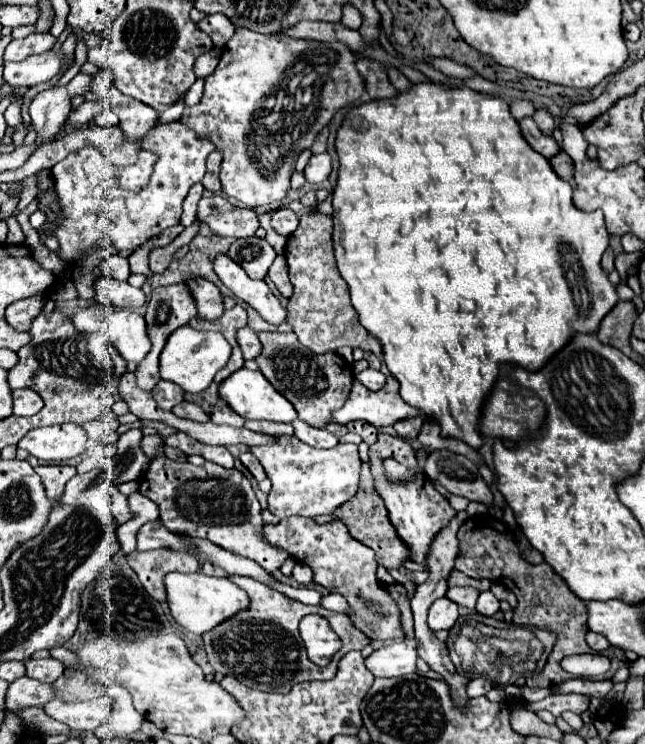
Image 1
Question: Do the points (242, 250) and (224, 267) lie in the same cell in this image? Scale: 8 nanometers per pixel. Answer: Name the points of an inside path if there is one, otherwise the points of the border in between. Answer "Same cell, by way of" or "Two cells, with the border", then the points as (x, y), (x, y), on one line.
Two cells, with the border (227, 254), (235, 263), (237, 263), (237, 265), (240, 265), (245, 270), (245, 273), (247, 273), (247, 275), (249, 275), (251, 279), (264, 280)

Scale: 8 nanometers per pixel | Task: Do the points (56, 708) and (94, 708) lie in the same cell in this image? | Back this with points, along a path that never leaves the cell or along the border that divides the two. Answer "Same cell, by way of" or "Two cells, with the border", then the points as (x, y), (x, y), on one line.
Same cell, by way of (75, 711)

